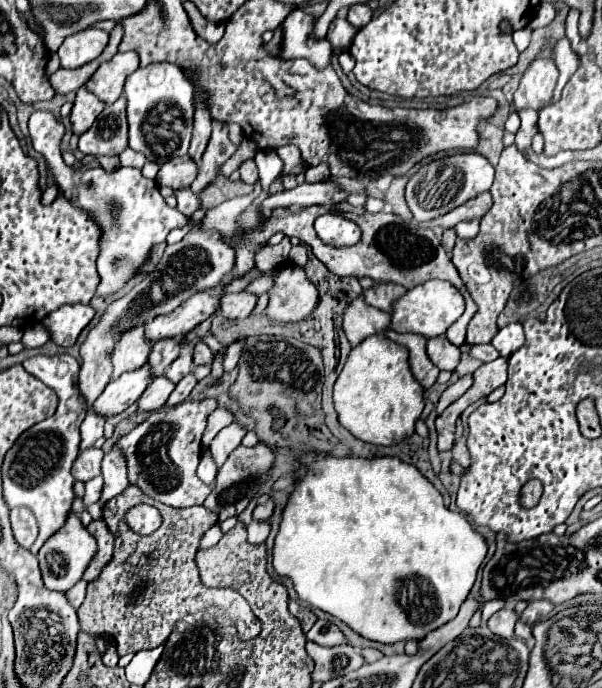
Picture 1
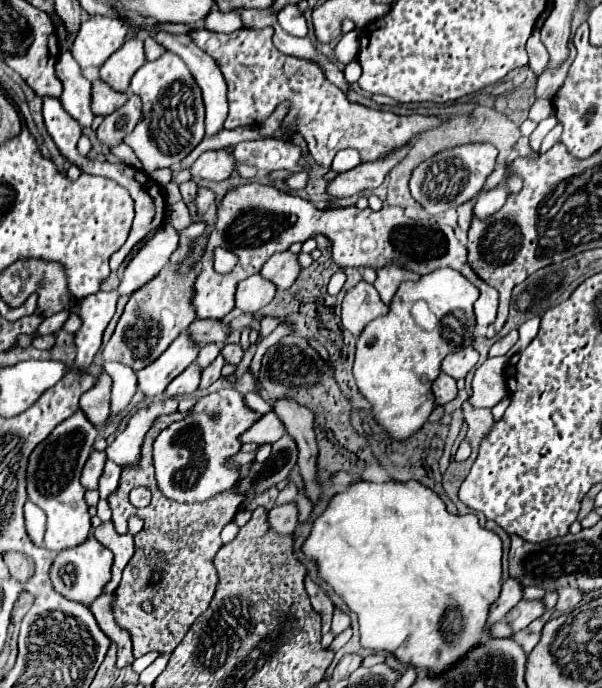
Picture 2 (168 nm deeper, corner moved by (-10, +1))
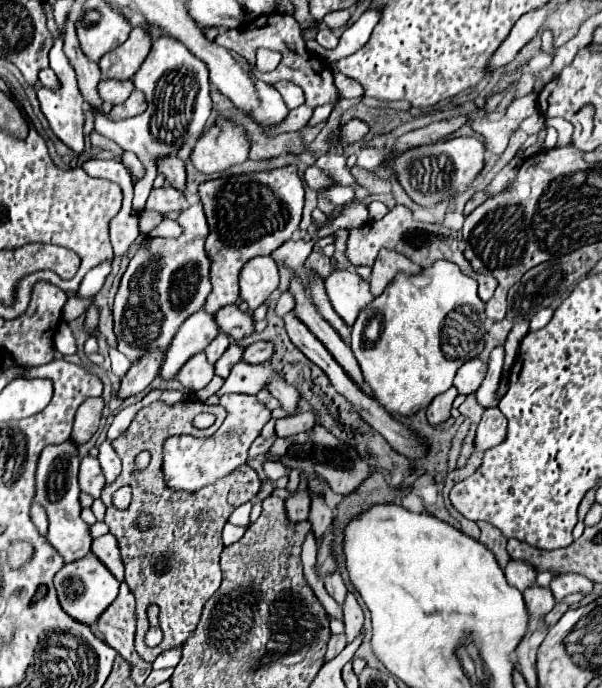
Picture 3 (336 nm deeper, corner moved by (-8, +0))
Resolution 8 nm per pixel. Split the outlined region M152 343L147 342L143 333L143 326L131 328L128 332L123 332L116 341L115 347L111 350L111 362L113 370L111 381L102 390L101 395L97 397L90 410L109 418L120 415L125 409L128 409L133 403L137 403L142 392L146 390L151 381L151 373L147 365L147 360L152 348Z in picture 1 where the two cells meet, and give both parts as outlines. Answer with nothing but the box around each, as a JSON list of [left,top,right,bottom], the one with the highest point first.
[[111,326,152,380],[90,364,151,418]]

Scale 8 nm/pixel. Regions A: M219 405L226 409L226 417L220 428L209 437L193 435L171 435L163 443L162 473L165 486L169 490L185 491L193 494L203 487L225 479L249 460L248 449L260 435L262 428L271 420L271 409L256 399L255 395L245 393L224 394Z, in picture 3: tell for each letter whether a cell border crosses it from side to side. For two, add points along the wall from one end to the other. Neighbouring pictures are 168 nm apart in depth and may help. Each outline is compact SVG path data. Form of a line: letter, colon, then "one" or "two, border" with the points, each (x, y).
A: one

